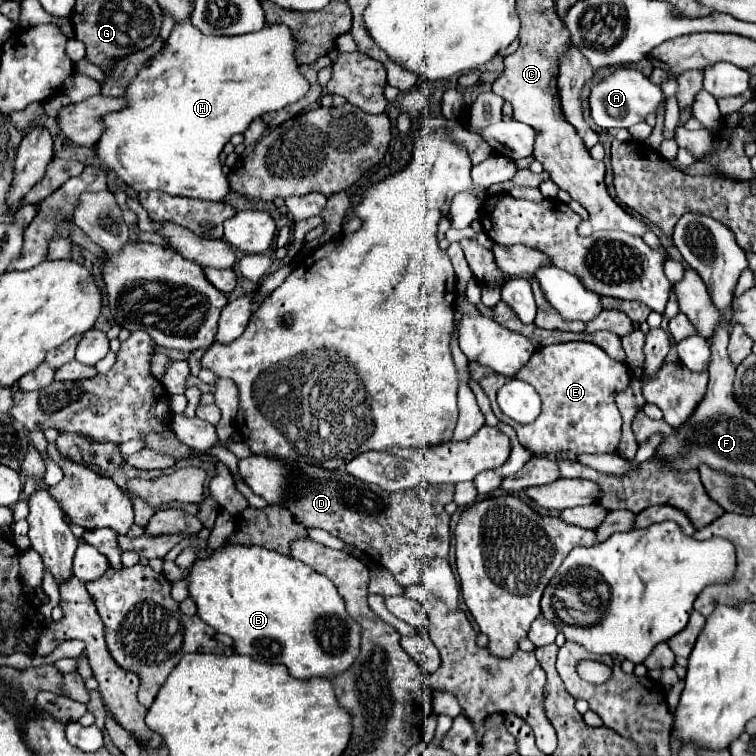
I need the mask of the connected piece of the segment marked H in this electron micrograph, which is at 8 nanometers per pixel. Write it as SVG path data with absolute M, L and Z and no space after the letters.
M191 18L177 22L157 56L149 58L127 84L123 96L127 108L103 116L105 128L95 144L99 164L135 192L161 190L173 196L223 200L229 182L221 172L219 154L229 138L245 132L255 118L297 102L309 90L297 70L293 50L295 38L283 24L243 36L207 36L191 24Z

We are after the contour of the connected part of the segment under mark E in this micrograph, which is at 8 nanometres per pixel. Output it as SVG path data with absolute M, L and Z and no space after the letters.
M565 342L543 346L533 352L531 360L515 374L515 378L533 384L541 396L543 410L539 418L531 424L519 424L501 414L495 402L497 390L509 380L501 374L485 376L479 384L491 400L493 414L515 428L523 448L533 450L535 456L549 456L561 450L571 450L573 454L603 454L615 452L621 442L621 414L615 404L617 392L623 392L631 384L631 372L623 362L609 358L599 346L591 342Z

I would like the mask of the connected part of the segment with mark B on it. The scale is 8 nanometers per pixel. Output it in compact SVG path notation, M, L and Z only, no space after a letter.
M223 544L213 556L201 558L191 566L189 594L197 604L201 620L233 638L237 654L253 656L259 662L285 664L299 680L335 678L347 672L361 652L361 626L347 614L343 596L337 592L335 584L311 566L291 556L281 556L275 550Z

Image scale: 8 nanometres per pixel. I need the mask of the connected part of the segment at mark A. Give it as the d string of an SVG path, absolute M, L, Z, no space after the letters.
M617 68L615 74L601 80L593 90L589 98L591 106L591 118L599 128L629 128L637 122L645 122L649 114L655 114L659 104L665 104L663 90L653 84L647 76L643 76L639 70L633 68Z

